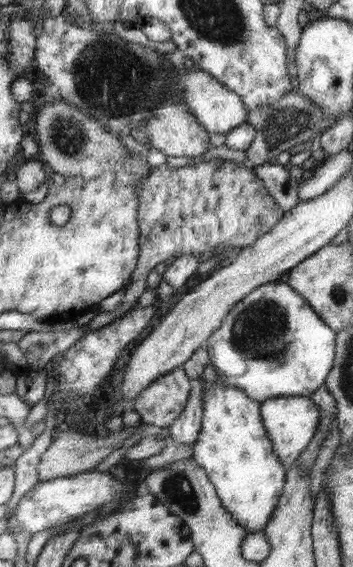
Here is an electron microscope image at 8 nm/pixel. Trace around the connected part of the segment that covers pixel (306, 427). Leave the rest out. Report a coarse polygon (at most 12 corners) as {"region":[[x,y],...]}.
{"region":[[308,396],[260,403],[287,471],[308,450],[322,418]]}

